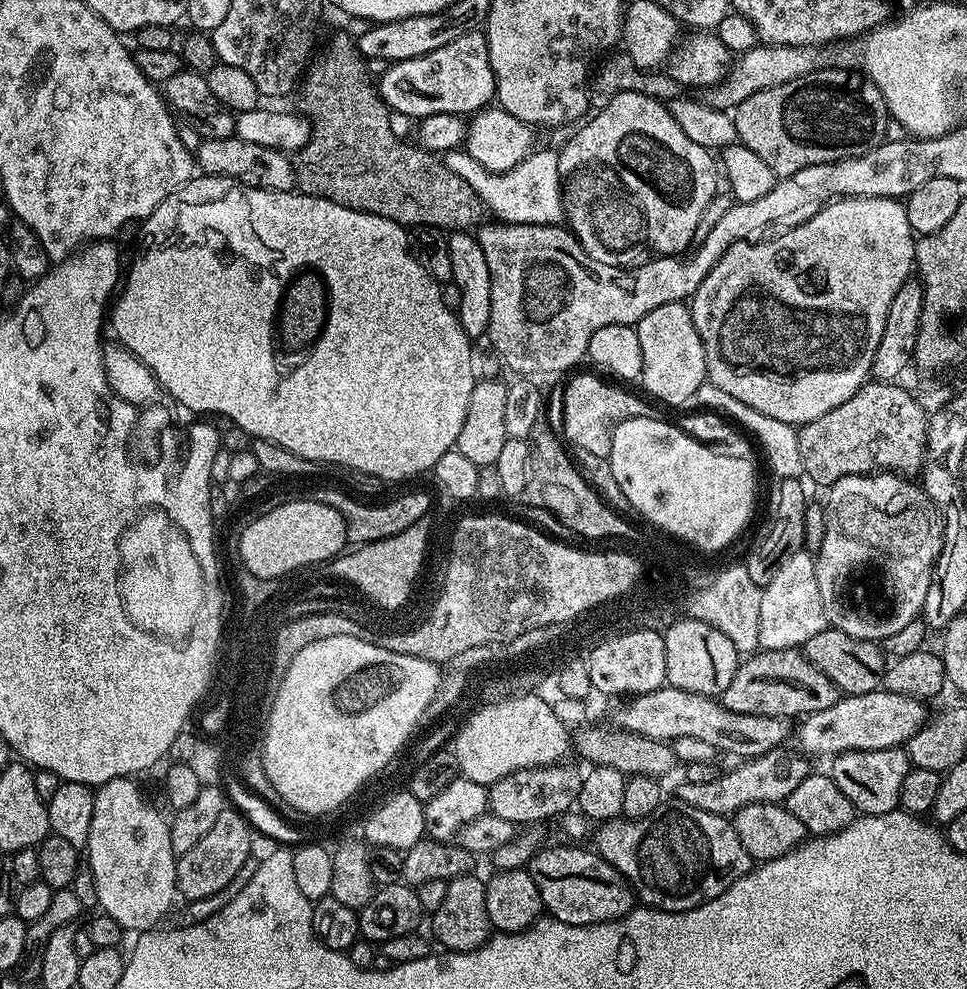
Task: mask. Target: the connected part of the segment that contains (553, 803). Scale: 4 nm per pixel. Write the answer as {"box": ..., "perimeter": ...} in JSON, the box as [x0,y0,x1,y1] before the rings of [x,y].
{"box":[487,762,585,826],"perimeter":[[[569,762],[547,764],[541,768],[523,768],[498,782],[487,785],[488,811],[517,826],[536,826],[539,820],[552,820],[565,815],[576,804],[585,773]]]}

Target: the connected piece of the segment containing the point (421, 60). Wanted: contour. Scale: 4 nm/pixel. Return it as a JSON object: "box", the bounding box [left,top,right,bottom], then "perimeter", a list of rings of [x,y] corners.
{"box":[378,31,496,118],"perimeter":[[[483,31],[467,32],[454,42],[446,42],[446,46],[438,46],[438,50],[430,50],[421,56],[415,56],[409,60],[398,60],[387,65],[388,68],[378,76],[378,89],[381,98],[393,113],[401,112],[404,116],[416,116],[423,118],[434,114],[450,114],[463,117],[464,112],[475,114],[491,105],[496,94],[496,79],[494,70],[490,66],[490,54],[488,43]]]}

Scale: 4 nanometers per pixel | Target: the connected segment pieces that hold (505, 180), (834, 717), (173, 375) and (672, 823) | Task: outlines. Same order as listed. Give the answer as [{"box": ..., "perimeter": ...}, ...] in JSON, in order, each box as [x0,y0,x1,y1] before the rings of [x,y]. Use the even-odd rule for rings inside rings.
[{"box":[442,148,565,225],"perimeter":[[[540,148],[529,152],[527,158],[522,162],[518,162],[518,166],[514,166],[505,172],[491,172],[482,166],[478,166],[478,162],[474,162],[474,158],[470,158],[467,150],[453,150],[443,153],[442,159],[444,164],[450,170],[454,170],[454,174],[462,177],[470,186],[470,190],[474,190],[477,200],[482,201],[485,209],[489,213],[492,212],[497,221],[506,224],[554,224],[559,225],[565,219],[564,205],[562,203],[562,177],[558,170],[559,151],[553,148]]]},{"box":[798,690,926,758],"perimeter":[[[887,690],[844,696],[838,702],[834,702],[834,706],[812,712],[799,721],[798,748],[809,757],[825,756],[825,758],[837,752],[850,750],[898,748],[907,745],[908,739],[926,723],[924,708],[925,705],[919,700]]]},{"box":[110,174,478,480],"perimeter":[[[203,174],[197,175],[195,178],[183,184],[181,188],[174,194],[170,194],[170,198],[166,198],[155,208],[148,219],[143,221],[142,228],[146,231],[152,232],[152,236],[148,236],[144,240],[144,253],[137,258],[132,264],[132,269],[127,269],[126,279],[123,281],[124,293],[120,297],[115,297],[114,303],[110,308],[110,328],[116,331],[116,336],[149,368],[151,379],[157,385],[160,384],[165,388],[167,395],[175,400],[181,409],[187,410],[189,408],[192,412],[213,412],[216,416],[225,416],[228,422],[231,422],[235,427],[246,430],[249,436],[258,440],[269,440],[270,442],[278,442],[278,446],[282,446],[286,450],[290,450],[294,454],[298,454],[307,460],[315,460],[317,465],[324,466],[324,464],[341,464],[344,468],[357,468],[360,472],[365,472],[368,476],[377,476],[380,480],[404,480],[407,476],[416,476],[419,472],[435,469],[438,458],[442,458],[442,454],[453,451],[456,439],[458,438],[458,430],[462,430],[462,422],[466,422],[466,406],[470,406],[470,390],[474,390],[478,379],[478,373],[472,369],[472,344],[473,341],[464,333],[464,327],[460,324],[460,317],[455,311],[448,309],[448,304],[444,301],[441,285],[437,284],[436,279],[428,273],[427,267],[419,259],[412,257],[412,252],[408,249],[408,240],[410,244],[410,236],[406,233],[405,225],[394,222],[390,218],[382,218],[374,214],[366,214],[358,210],[350,210],[346,206],[338,206],[334,202],[330,202],[326,198],[318,198],[317,196],[305,196],[299,190],[291,192],[271,192],[270,190],[262,190],[261,188],[251,188],[245,184],[240,184],[237,180],[231,180],[225,176],[206,176]],[[309,264],[309,269],[315,270],[322,277],[325,287],[327,288],[328,296],[328,313],[327,320],[324,323],[324,328],[320,335],[314,341],[312,353],[293,370],[289,376],[284,376],[279,380],[276,377],[276,356],[272,353],[272,332],[274,336],[274,329],[278,324],[278,313],[281,308],[281,300],[284,297],[284,291],[296,273],[299,273],[305,266]]]},{"box":[595,802,754,912],"perimeter":[[[662,802],[654,814],[630,820],[606,820],[596,829],[595,852],[618,870],[641,905],[665,912],[685,912],[718,898],[738,878],[752,871],[754,861],[725,817],[706,814],[679,802]]]}]

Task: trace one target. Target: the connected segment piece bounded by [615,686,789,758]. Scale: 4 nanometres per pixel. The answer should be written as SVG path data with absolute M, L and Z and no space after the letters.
M665 686L650 690L641 696L631 697L617 714L615 723L627 732L645 736L651 740L671 742L678 738L698 738L710 742L719 753L729 752L736 758L751 758L773 752L781 747L788 736L789 721L782 716L758 714L734 714L726 710L719 699L686 690Z

